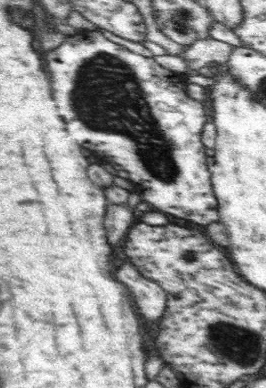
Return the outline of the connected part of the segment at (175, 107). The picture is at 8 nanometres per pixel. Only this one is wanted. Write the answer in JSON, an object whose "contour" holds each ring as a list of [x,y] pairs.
{"contour":[[[80,31],[80,34],[67,36],[58,48],[44,54],[44,60],[52,84],[52,98],[58,104],[58,112],[64,118],[68,132],[80,136],[80,146],[106,158],[110,164],[122,166],[142,200],[156,210],[198,224],[196,228],[220,220],[206,164],[206,148],[200,140],[208,116],[202,101],[188,96],[187,83],[180,74],[162,67],[154,57],[138,55],[106,39],[98,31]]]}

